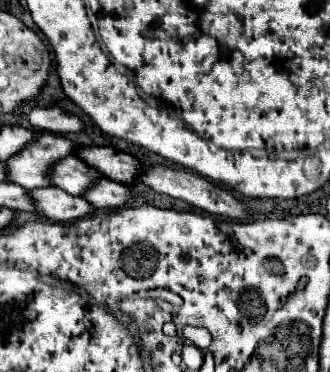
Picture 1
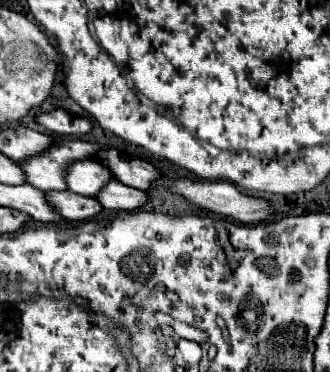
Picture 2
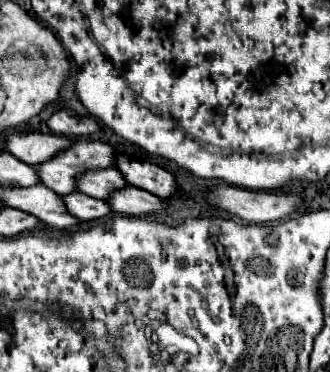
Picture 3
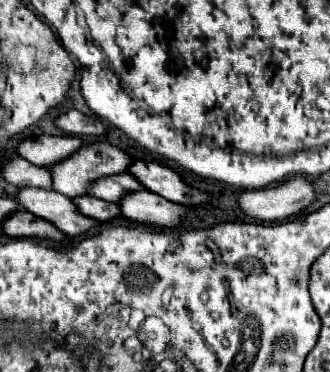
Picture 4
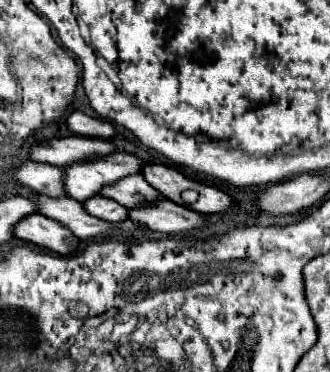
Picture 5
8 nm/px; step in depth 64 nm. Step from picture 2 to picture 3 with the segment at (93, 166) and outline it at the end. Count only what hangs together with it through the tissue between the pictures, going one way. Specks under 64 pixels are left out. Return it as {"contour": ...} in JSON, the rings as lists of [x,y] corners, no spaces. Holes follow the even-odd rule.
{"contour":[[[106,168],[106,172],[84,172],[84,176],[80,176],[80,184],[76,186],[78,192],[84,192],[92,198],[108,200],[112,192],[126,188],[128,182],[122,172],[118,172],[118,168]]]}

